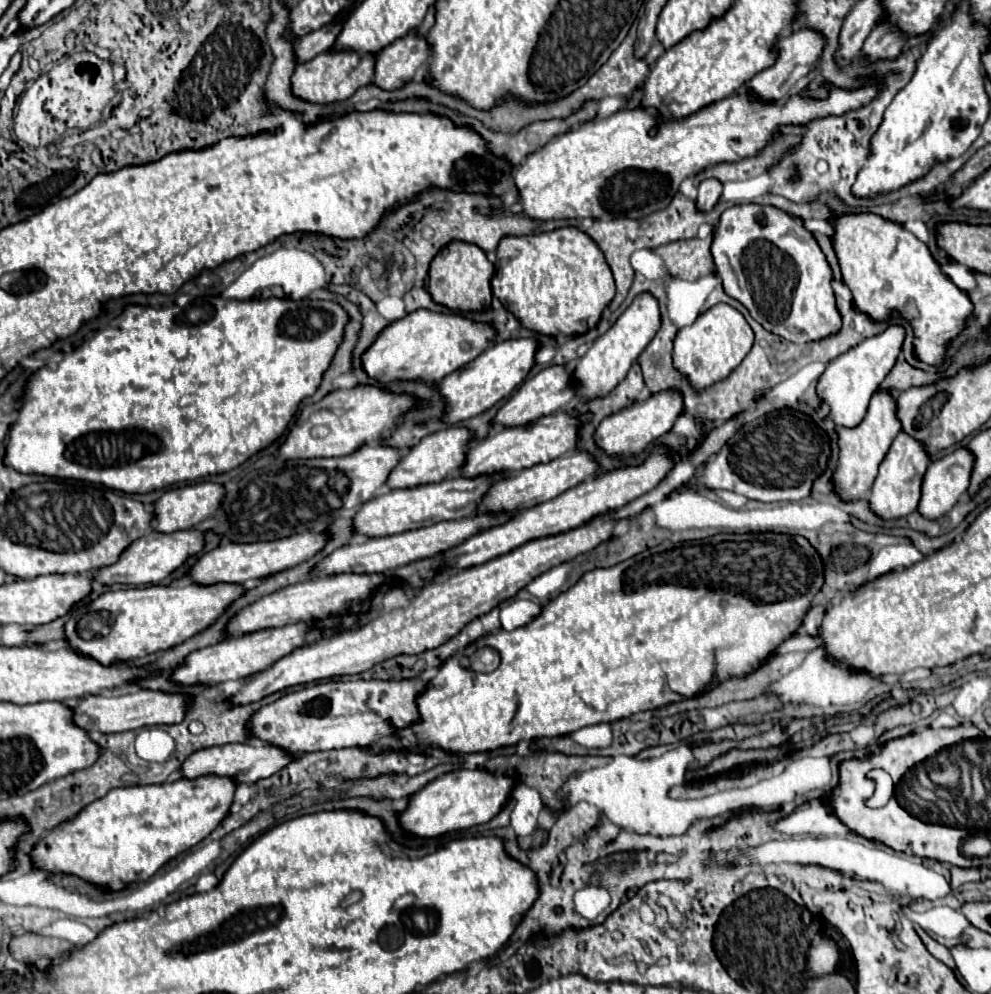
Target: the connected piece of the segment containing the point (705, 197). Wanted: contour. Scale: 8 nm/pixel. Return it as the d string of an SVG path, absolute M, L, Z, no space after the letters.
M703 179L699 183L699 195L697 195L697 209L709 211L721 197L723 185L717 179Z

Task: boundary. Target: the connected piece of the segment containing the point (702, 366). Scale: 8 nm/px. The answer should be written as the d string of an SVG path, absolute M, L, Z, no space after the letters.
M717 303L711 309L703 311L691 327L679 329L673 347L673 365L685 373L697 389L709 387L719 379L725 379L751 351L753 329L745 317L727 303Z

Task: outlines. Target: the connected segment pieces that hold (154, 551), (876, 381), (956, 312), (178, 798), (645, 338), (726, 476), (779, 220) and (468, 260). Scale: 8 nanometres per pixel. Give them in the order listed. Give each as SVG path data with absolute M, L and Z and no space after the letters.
M149 529L147 535L131 543L119 561L115 565L103 567L97 571L95 579L113 585L113 583L129 583L129 585L147 585L147 583L159 583L165 577L169 577L175 569L179 569L189 557L195 557L203 553L205 549L205 533L199 529L185 529L185 531L175 531L175 533L159 533L155 529Z
M889 325L883 333L873 335L871 339L863 339L863 343L851 347L851 351L839 355L825 373L821 375L817 383L819 397L829 403L829 419L835 421L835 425L855 427L861 423L861 419L867 413L871 395L879 389L887 373L897 361L897 355L901 353L901 345L905 339L905 329L901 325Z
M843 213L833 217L831 227L833 227L833 235L831 235L833 251L837 255L843 281L853 293L855 307L867 313L871 319L881 321L881 319L887 319L893 311L903 311L905 303L913 299L913 303L917 305L917 311L913 311L913 323L911 323L915 331L915 353L919 359L923 359L929 365L941 365L947 341L963 329L967 315L973 311L969 297L939 269L929 247L923 241L919 241L911 231L903 229L899 223L889 221L875 213Z
M203 775L199 779L179 779L175 783L147 787L113 789L105 797L87 805L71 821L51 829L51 833L43 837L31 853L35 867L51 873L73 873L89 879L95 885L109 885L113 891L123 889L133 881L147 881L171 859L189 851L207 835L211 835L211 831L229 815L235 789L237 783L231 783L231 779L219 779L219 775Z
M645 291L643 295L637 295L633 303L609 327L609 331L597 337L591 349L577 363L573 375L575 375L575 381L579 383L581 399L607 395L627 375L629 367L637 361L641 351L649 345L649 341L655 337L655 331L659 331L659 327L661 327L659 301L649 291Z
M789 407L769 411L751 423L745 423L713 459L701 463L693 477L677 487L677 493L691 489L727 489L763 503L801 501L811 495L813 483L827 469L831 449L827 435L809 415L799 415Z
M735 205L723 211L719 225L715 227L711 255L715 261L715 271L723 281L723 291L741 301L751 317L759 321L767 331L793 341L817 341L831 333L837 333L841 327L841 315L835 307L833 289L831 289L831 267L823 251L819 249L815 237L803 227L803 221L771 205Z
M455 241L449 243L435 255L429 267L429 293L435 303L441 303L449 309L461 311L481 311L491 307L491 277L493 277L493 263L487 259L485 251L471 243Z

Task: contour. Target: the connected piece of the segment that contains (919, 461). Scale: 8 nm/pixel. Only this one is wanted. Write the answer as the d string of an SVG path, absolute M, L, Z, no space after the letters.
M903 431L895 437L895 441L889 447L889 453L885 455L883 463L879 465L879 475L875 479L875 485L871 489L871 509L881 515L883 519L895 519L905 517L911 511L919 507L919 495L921 495L921 483L923 475L931 463L931 457L927 453L927 447L919 443L919 439L911 439L911 435L903 435Z

